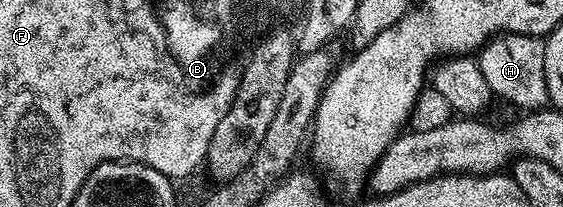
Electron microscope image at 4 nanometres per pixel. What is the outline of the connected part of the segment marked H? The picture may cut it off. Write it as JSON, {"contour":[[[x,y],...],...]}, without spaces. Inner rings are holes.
{"contour":[[[501,33],[479,49],[476,61],[495,97],[502,97],[528,112],[547,103],[545,46],[541,37]]]}

